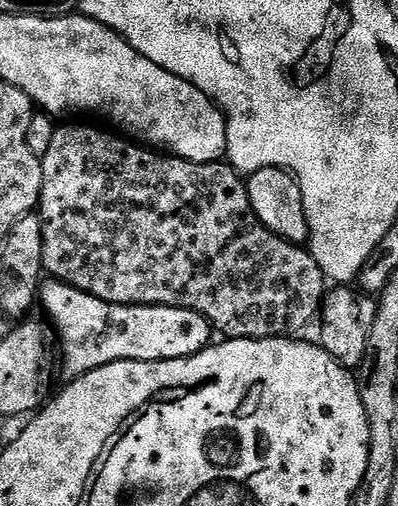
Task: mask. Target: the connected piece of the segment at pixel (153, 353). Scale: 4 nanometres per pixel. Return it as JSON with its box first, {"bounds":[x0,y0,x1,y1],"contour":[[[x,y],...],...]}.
{"bounds":[40,279,212,381],"contour":[[[47,279],[40,288],[40,308],[50,315],[54,328],[58,331],[58,344],[62,347],[62,372],[67,381],[88,374],[105,364],[117,360],[175,360],[196,354],[207,347],[212,340],[210,324],[198,312],[187,308],[168,306],[144,306],[143,304],[113,304],[86,292],[76,290],[63,280]]]}

